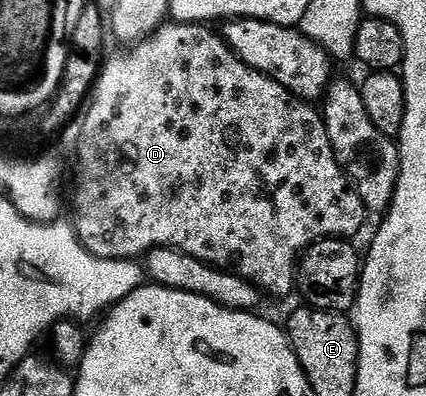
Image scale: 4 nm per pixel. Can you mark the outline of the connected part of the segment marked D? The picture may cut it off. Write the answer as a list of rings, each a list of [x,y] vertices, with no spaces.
[[[163,24],[161,29],[157,29],[151,37],[145,41],[138,42],[123,57],[114,57],[105,62],[104,68],[99,76],[98,84],[95,85],[92,94],[92,100],[89,102],[88,108],[85,110],[84,118],[86,122],[82,125],[82,134],[78,137],[78,186],[74,189],[74,217],[72,216],[72,224],[74,230],[78,233],[78,238],[82,246],[86,248],[94,257],[100,259],[112,259],[113,261],[132,261],[135,259],[145,258],[147,253],[151,253],[153,249],[175,249],[184,255],[192,255],[192,259],[202,261],[205,265],[212,265],[215,269],[225,269],[228,273],[234,273],[240,279],[244,279],[248,283],[252,283],[267,298],[270,297],[286,297],[296,289],[296,274],[298,272],[298,262],[303,253],[310,246],[318,241],[327,239],[354,239],[354,236],[362,229],[362,224],[368,220],[368,214],[364,203],[358,197],[358,192],[353,184],[346,177],[345,171],[340,167],[340,163],[334,154],[332,143],[328,139],[328,131],[326,123],[322,119],[321,112],[311,102],[302,100],[301,97],[294,97],[284,87],[280,87],[280,83],[276,83],[270,77],[266,77],[260,71],[256,71],[252,67],[248,67],[242,60],[227,47],[226,42],[222,40],[217,32],[214,33],[213,28],[207,27],[205,24]]]

